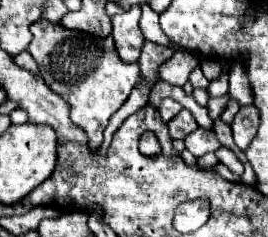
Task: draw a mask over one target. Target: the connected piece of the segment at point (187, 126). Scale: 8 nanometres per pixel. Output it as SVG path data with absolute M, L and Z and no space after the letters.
M182 109L170 123L168 123L168 129L170 129L170 137L172 139L184 139L188 133L192 133L194 129L198 127L196 119L192 117L192 113L188 109Z

